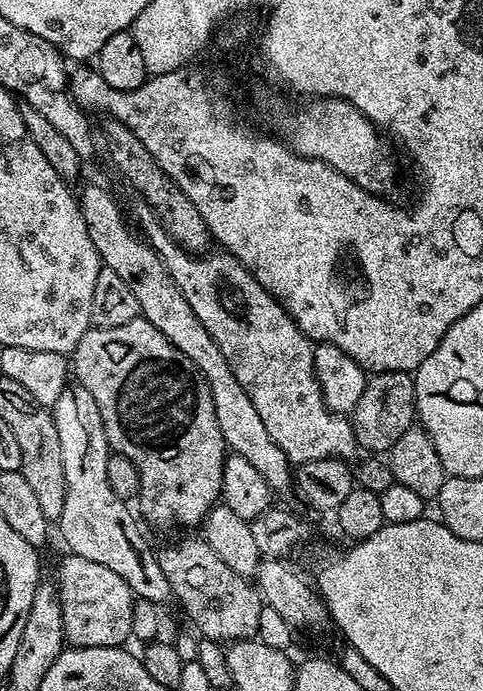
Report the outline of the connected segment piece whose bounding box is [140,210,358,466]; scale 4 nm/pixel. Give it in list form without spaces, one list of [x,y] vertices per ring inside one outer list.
[[[144,210],[140,224],[148,235],[151,251],[160,257],[198,322],[220,347],[225,362],[232,367],[250,402],[254,402],[266,434],[274,438],[288,463],[299,466],[331,456],[357,455],[351,423],[324,405],[312,367],[313,345],[272,295],[227,252],[212,250],[195,256],[184,251],[166,236],[151,211]]]

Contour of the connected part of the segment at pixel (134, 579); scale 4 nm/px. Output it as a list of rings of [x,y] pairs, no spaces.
[[[65,387],[54,405],[54,415],[58,442],[62,442],[62,466],[66,470],[66,506],[62,506],[58,521],[64,544],[68,547],[65,549],[73,556],[98,562],[98,566],[110,566],[118,578],[132,587],[137,597],[155,602],[169,599],[172,587],[166,582],[166,574],[162,574],[156,562],[144,560],[136,524],[108,481],[110,449],[94,400],[85,388]]]

